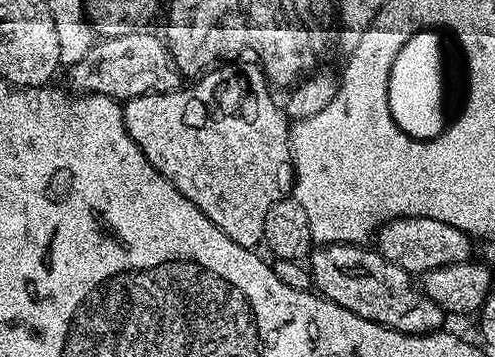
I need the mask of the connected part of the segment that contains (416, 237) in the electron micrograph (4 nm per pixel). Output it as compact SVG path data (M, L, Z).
M402 216L400 220L391 220L378 229L379 244L377 251L386 260L391 260L401 270L412 274L422 274L440 268L465 263L472 259L472 237L457 226L449 226L445 222L437 222L437 218L424 216Z

